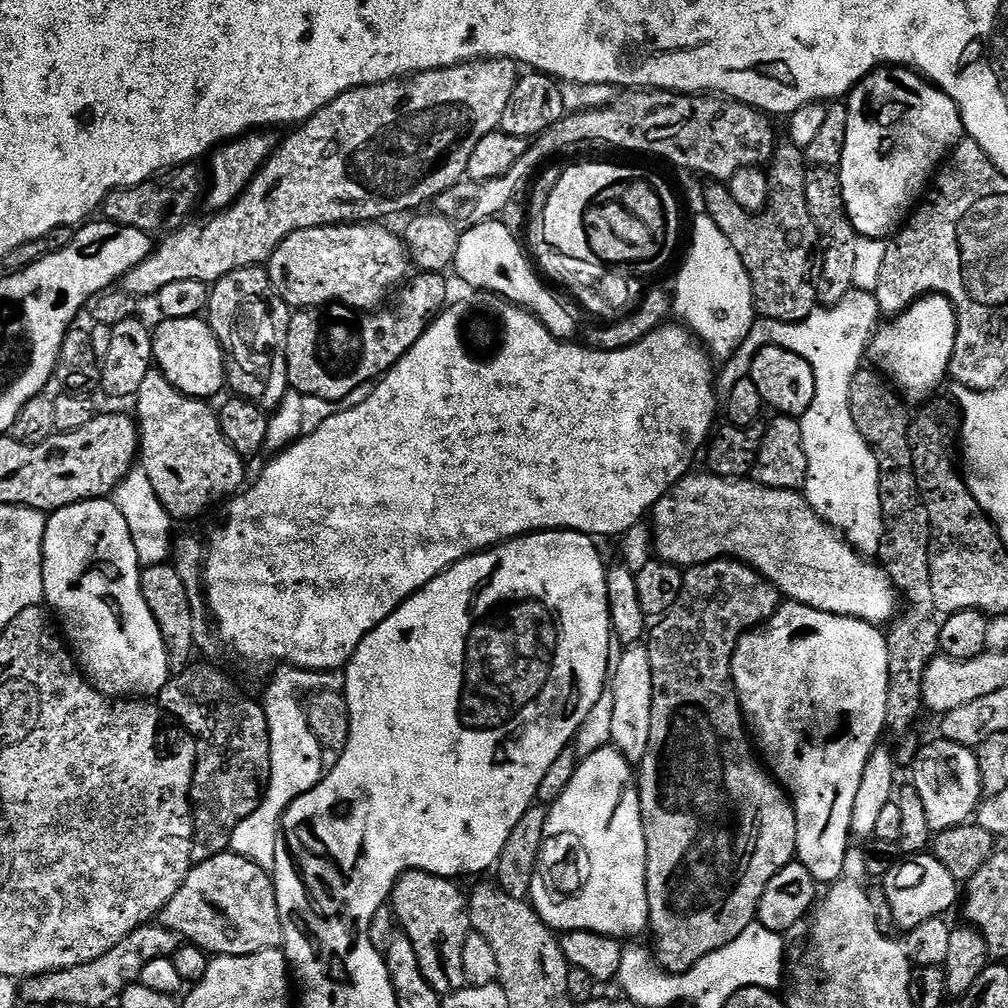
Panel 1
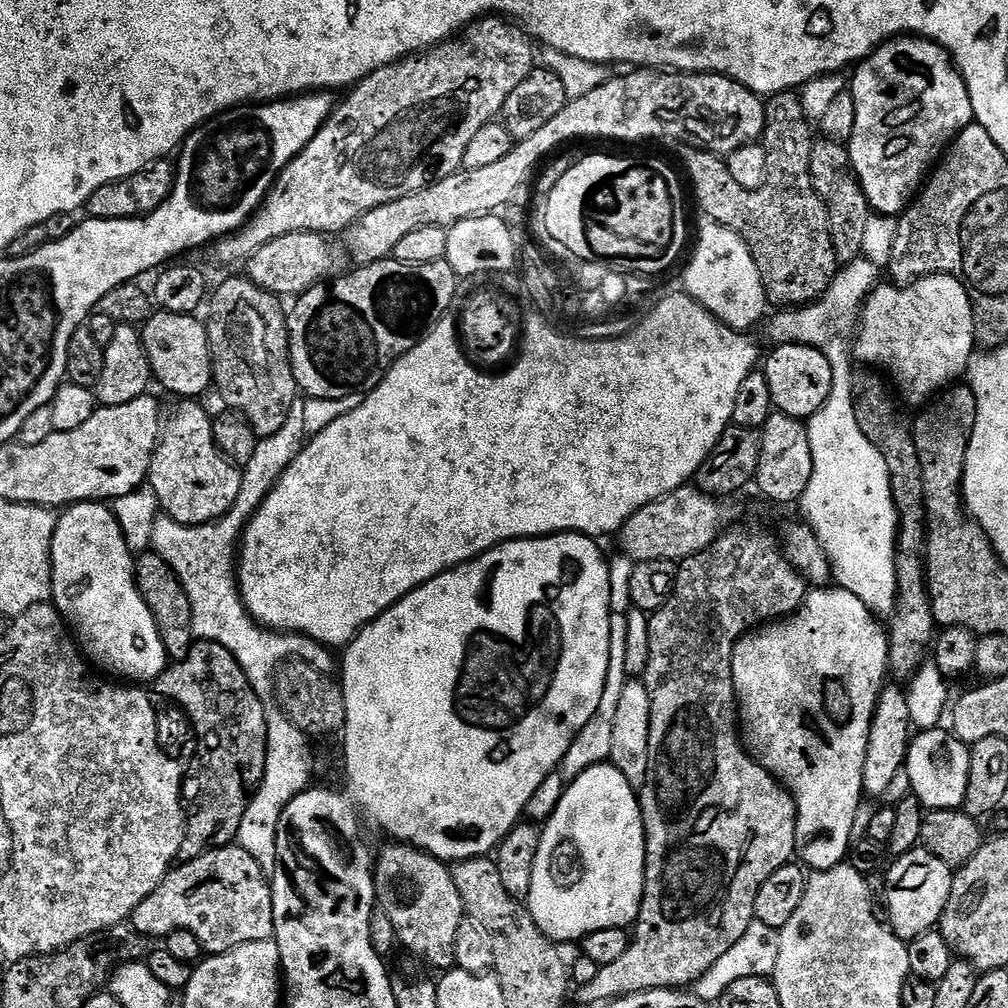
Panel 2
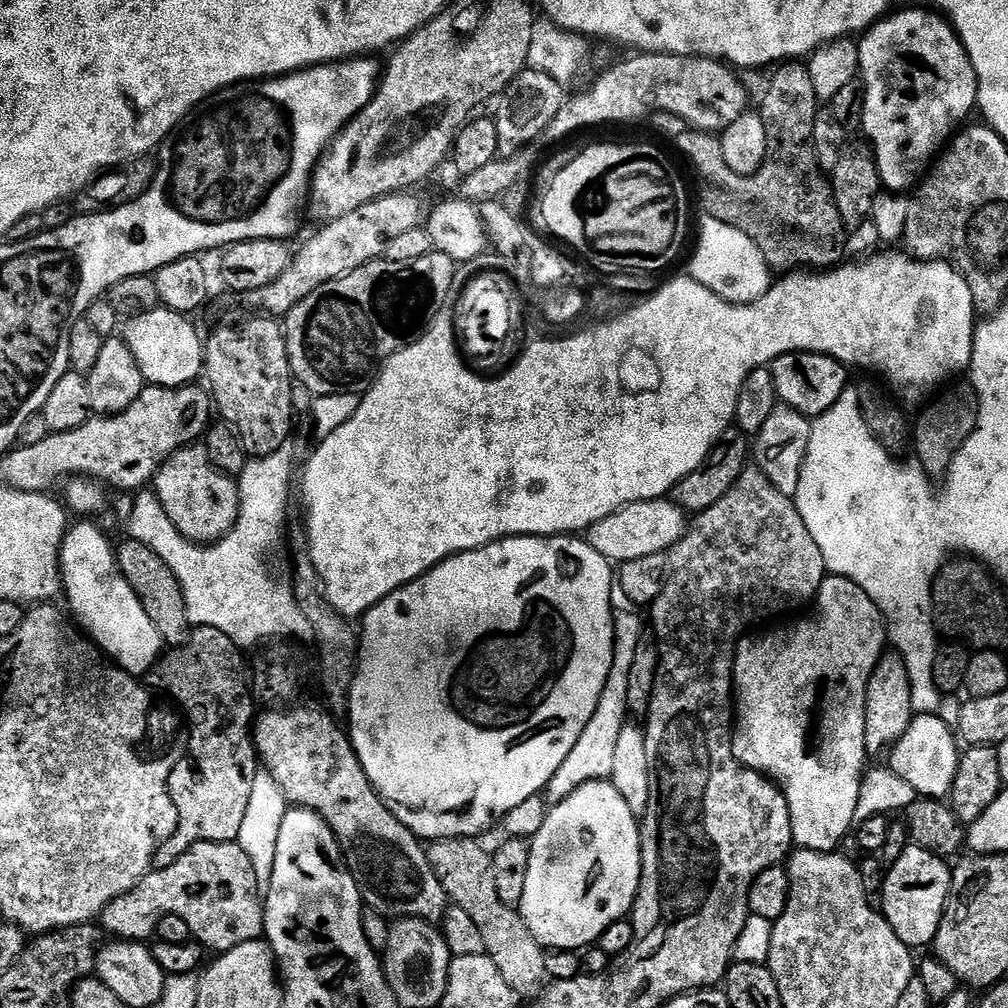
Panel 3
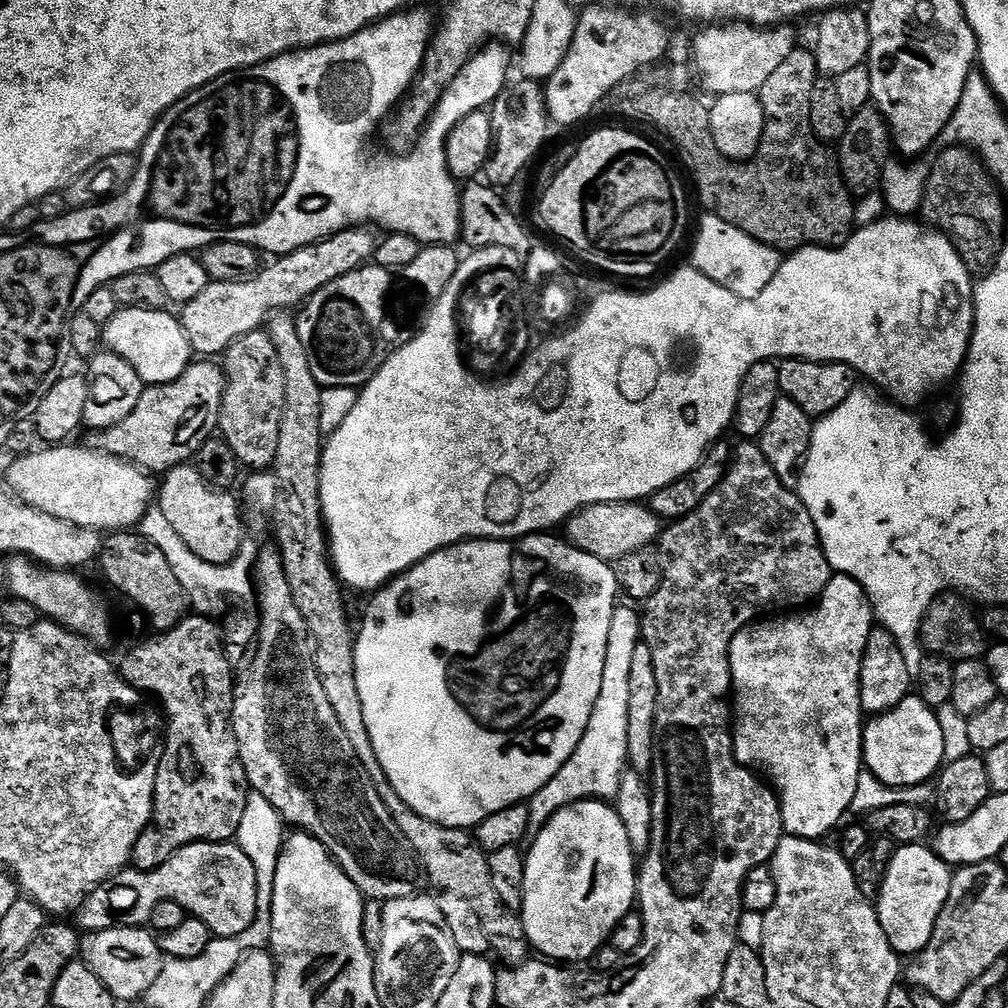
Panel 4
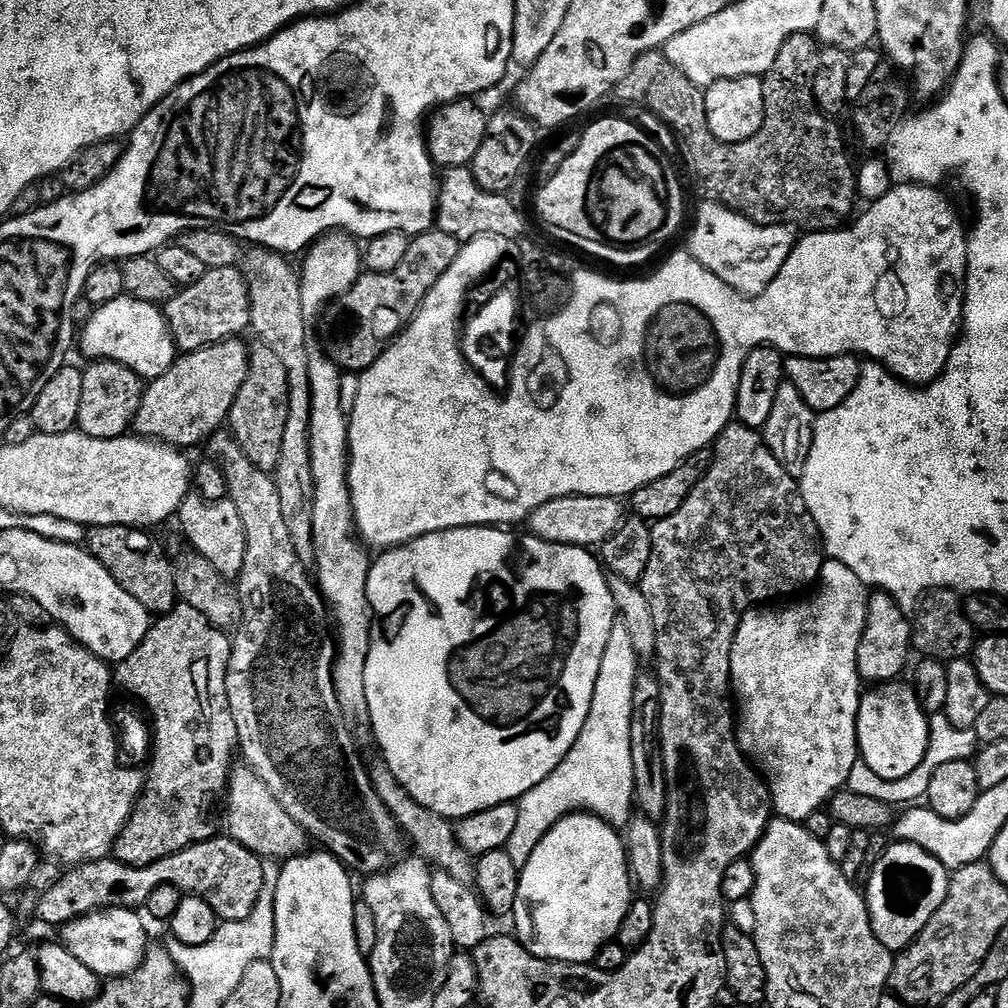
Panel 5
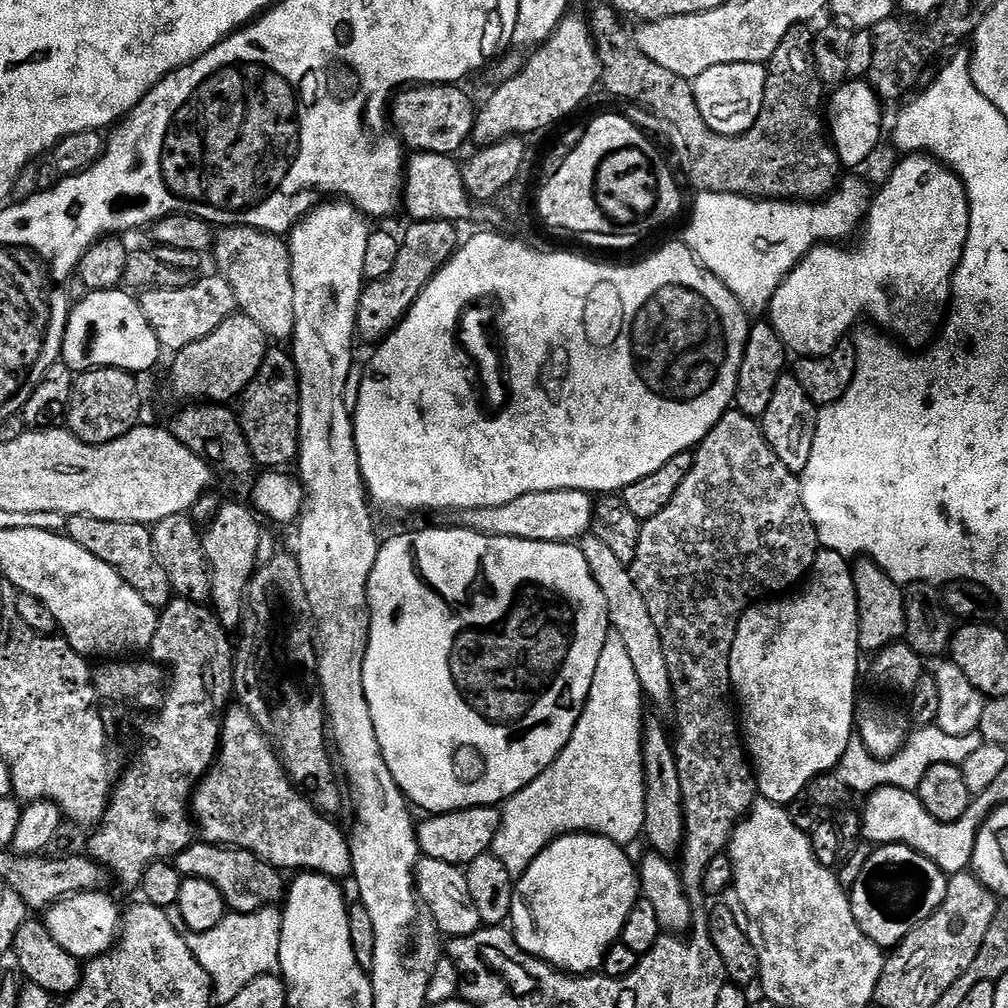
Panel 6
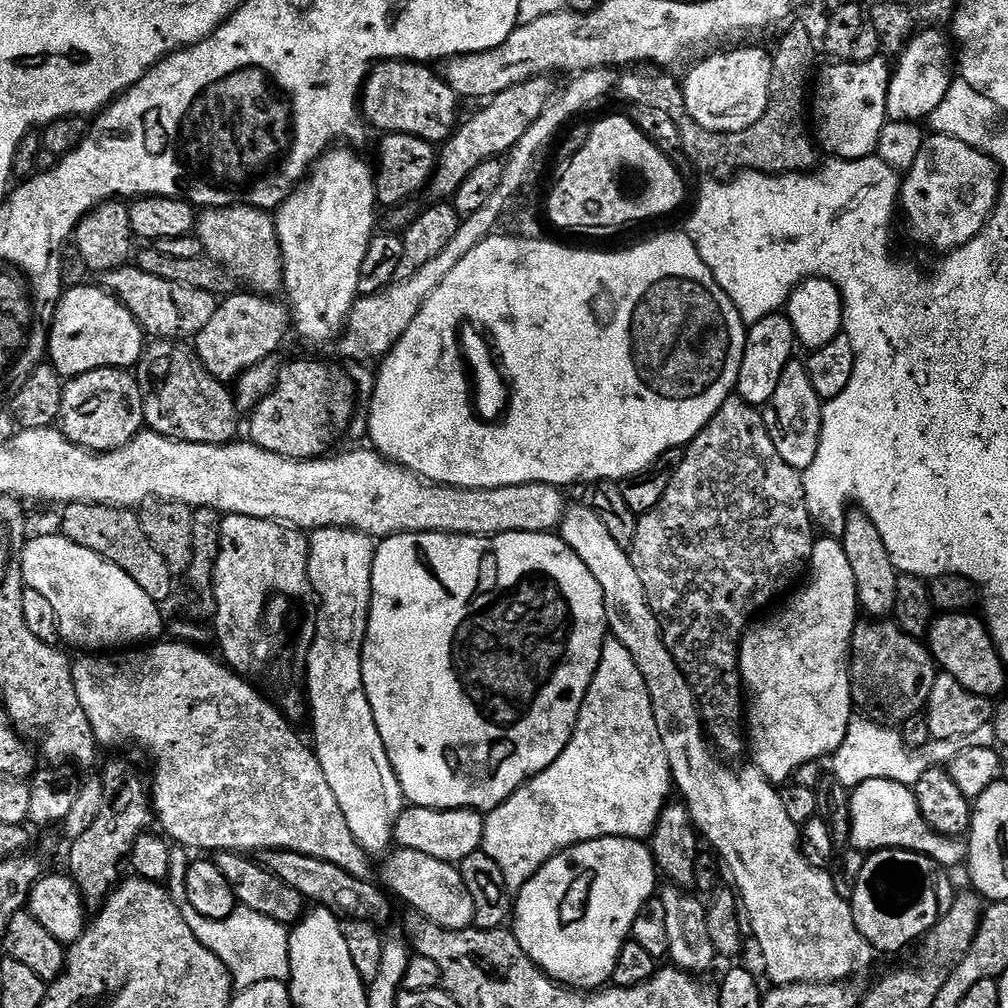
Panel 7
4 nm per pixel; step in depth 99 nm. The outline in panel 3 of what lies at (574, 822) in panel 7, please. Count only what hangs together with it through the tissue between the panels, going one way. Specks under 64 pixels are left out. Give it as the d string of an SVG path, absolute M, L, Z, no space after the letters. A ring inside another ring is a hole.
M628 610L632 612L615 613L616 622L616 645L614 646L614 654L612 655L612 669L606 678L606 686L602 690L602 698L598 698L598 706L594 710L594 714L590 718L590 722L586 722L586 730L582 730L582 738L578 738L578 742L574 742L574 750L570 750L570 754L566 754L566 762L562 762L562 766L558 766L558 770L554 774L554 778L550 778L546 789L546 800L549 805L555 806L569 799L574 794L574 790L578 790L578 786L582 786L591 780L606 780L612 775L612 765L614 763L615 743L618 742L618 734L624 728L626 719L629 717L630 709L628 706L628 686L630 665L634 660L636 647L641 644L642 637L646 632L646 624L640 621L639 611Z

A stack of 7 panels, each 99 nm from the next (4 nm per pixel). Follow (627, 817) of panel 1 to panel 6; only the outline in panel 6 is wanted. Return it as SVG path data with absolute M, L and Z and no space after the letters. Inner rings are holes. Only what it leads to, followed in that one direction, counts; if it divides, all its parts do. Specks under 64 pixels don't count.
M595 834L562 836L542 850L515 881L510 928L520 949L569 974L595 973L609 948L619 941L626 914L630 914L638 899L638 868L624 852L627 851L607 836Z

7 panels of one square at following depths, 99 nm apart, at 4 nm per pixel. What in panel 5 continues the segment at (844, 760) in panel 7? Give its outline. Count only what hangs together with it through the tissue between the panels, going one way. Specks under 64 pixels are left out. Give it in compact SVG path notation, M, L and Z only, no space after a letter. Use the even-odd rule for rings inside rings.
M942 714L933 715L930 721L929 748L926 750L921 765L912 774L900 781L886 781L886 779L880 778L878 774L874 774L868 765L858 762L854 766L854 770L850 770L850 778L846 785L847 791L862 794L865 798L878 798L878 802L886 802L893 806L901 806L900 804L912 806L927 797L930 790L930 778L934 778L934 774L944 763L972 760L975 757L978 751L975 728L954 726L954 722L950 722L950 718L946 718Z

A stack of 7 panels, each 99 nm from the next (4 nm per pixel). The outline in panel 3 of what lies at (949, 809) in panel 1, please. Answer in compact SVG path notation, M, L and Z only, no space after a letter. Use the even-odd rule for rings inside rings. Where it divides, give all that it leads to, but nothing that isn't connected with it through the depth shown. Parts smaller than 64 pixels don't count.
M919 713L908 724L902 737L893 743L888 754L888 766L903 781L910 782L921 797L943 799L952 791L959 753L960 746L953 727L942 722L938 714Z

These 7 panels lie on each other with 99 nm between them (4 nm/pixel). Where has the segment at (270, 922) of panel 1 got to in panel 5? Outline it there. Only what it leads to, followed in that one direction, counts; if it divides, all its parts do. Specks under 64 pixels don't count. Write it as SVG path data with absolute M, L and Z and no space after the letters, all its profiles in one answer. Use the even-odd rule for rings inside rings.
M231 838L195 844L145 868L131 868L115 858L95 860L65 871L58 883L40 894L35 919L44 924L63 926L91 912L103 912L105 908L140 910L145 907L150 894L163 884L176 887L180 893L202 898L221 921L250 918L254 906L260 903L264 866L261 857Z

